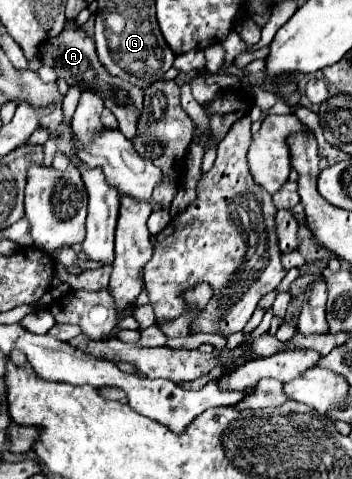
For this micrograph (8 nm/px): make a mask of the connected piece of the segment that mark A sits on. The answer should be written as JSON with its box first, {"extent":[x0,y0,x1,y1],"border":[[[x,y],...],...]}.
{"extent":[38,19,144,139],"border":[[[68,19],[66,27],[62,29],[62,35],[56,35],[56,39],[42,43],[42,51],[38,51],[38,61],[40,61],[40,65],[50,65],[52,69],[56,69],[56,75],[60,79],[64,79],[68,85],[76,85],[76,87],[80,87],[80,91],[98,91],[98,95],[102,95],[102,99],[104,99],[104,107],[108,107],[116,115],[118,129],[128,139],[134,137],[136,119],[142,111],[144,91],[124,79],[112,77],[106,71],[106,67],[102,67],[98,55],[96,55],[94,39],[76,21]]]}

